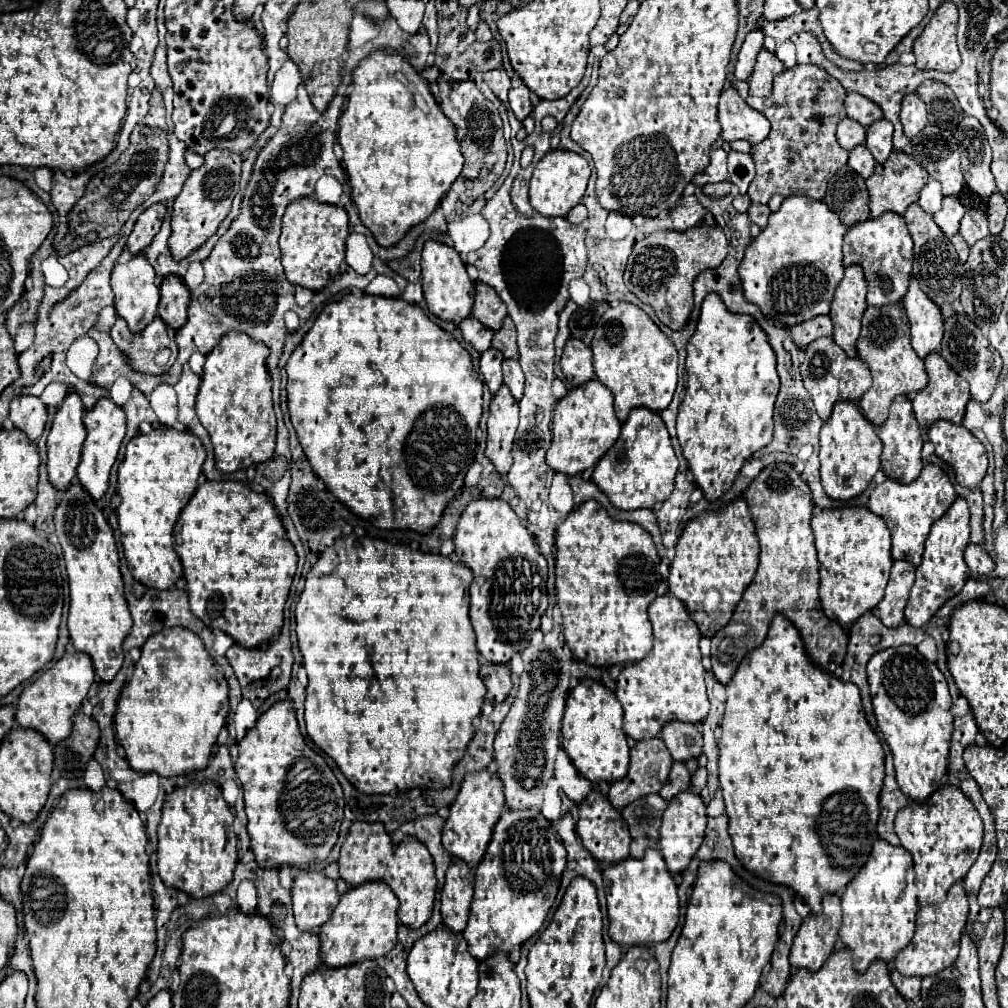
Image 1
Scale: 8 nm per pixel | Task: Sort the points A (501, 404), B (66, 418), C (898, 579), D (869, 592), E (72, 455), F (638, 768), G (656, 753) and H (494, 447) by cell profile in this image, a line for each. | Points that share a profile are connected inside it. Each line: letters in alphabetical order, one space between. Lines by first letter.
A H
B E
C
D
F G

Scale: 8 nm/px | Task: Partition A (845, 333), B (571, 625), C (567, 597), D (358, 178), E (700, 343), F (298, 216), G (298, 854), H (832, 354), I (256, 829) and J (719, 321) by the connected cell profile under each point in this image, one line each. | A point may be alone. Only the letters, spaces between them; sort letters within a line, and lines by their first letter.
A
B C
D
E J
F
G I
H

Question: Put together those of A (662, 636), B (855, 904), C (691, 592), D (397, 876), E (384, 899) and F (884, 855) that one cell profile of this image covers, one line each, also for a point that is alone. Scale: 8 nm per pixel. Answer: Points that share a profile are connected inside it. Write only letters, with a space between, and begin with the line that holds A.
A
B F
C
D
E

